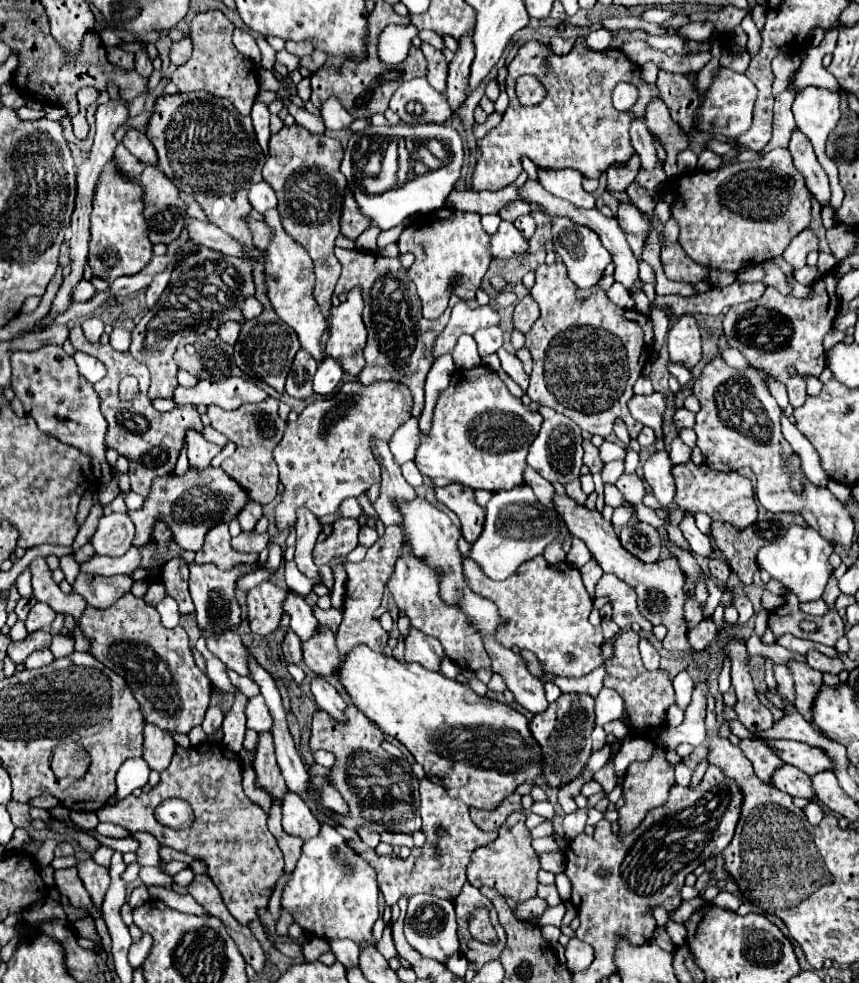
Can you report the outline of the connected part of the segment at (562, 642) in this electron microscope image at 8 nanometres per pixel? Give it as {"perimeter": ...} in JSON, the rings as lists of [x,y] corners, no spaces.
{"perimeter":[[[535,556],[533,560],[523,562],[507,580],[495,582],[477,572],[477,564],[471,558],[463,560],[467,586],[475,594],[495,602],[499,608],[503,622],[497,628],[495,640],[505,648],[531,650],[543,662],[545,672],[573,678],[587,676],[603,662],[603,634],[601,628],[593,628],[589,624],[593,602],[579,572],[566,562],[551,566],[543,556]]]}

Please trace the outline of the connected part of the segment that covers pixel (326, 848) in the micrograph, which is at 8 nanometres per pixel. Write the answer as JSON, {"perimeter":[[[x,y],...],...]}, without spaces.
{"perimeter":[[[321,816],[321,832],[317,838],[311,838],[303,844],[301,848],[301,858],[297,860],[297,866],[283,886],[281,892],[281,908],[291,914],[293,922],[303,928],[307,936],[313,938],[323,938],[323,940],[353,940],[359,948],[361,944],[375,946],[377,940],[373,938],[373,924],[379,916],[377,910],[377,898],[379,898],[379,888],[377,888],[377,872],[371,864],[367,864],[349,844],[347,840],[335,830],[335,824],[327,816]]]}

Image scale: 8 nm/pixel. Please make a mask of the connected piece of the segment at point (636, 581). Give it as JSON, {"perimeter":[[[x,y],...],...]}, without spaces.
{"perimeter":[[[555,494],[555,508],[557,512],[563,516],[569,532],[575,538],[581,538],[589,552],[595,556],[595,560],[599,562],[599,566],[603,568],[603,572],[611,572],[615,576],[619,576],[621,580],[625,580],[629,586],[635,588],[637,592],[637,608],[639,612],[653,624],[663,624],[667,628],[667,636],[663,640],[663,648],[669,650],[673,656],[681,656],[683,654],[699,654],[697,650],[691,648],[689,640],[687,640],[687,622],[685,622],[685,602],[687,602],[687,594],[683,592],[683,584],[685,584],[685,572],[679,568],[677,560],[673,556],[663,558],[659,562],[653,564],[645,564],[641,560],[635,560],[635,556],[631,556],[627,550],[623,550],[623,546],[619,544],[617,532],[613,530],[613,526],[609,522],[603,520],[603,516],[595,510],[587,510],[585,506],[579,506],[575,500],[571,500],[567,494],[559,496]]]}

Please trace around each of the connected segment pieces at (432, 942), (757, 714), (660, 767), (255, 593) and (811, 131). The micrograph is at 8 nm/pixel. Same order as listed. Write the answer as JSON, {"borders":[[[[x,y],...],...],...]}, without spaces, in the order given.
{"borders":[[[[417,894],[409,898],[407,920],[405,920],[405,938],[407,942],[421,952],[425,958],[433,958],[441,964],[447,962],[453,954],[459,952],[459,938],[457,938],[457,920],[455,910],[449,900],[431,896],[431,894]]],[[[727,638],[725,648],[729,650],[731,656],[731,678],[733,678],[733,688],[737,692],[737,702],[733,706],[737,720],[751,732],[767,732],[773,728],[773,714],[769,712],[767,706],[763,706],[755,694],[755,684],[749,676],[747,668],[747,650],[745,644]]],[[[659,750],[651,760],[645,762],[633,762],[627,772],[625,772],[625,782],[623,782],[623,796],[625,796],[625,804],[617,810],[619,814],[619,836],[629,836],[647,816],[649,810],[661,806],[667,802],[667,794],[671,790],[671,786],[675,784],[673,778],[673,764],[669,764],[663,756],[663,752]]],[[[263,582],[249,590],[247,608],[249,608],[249,624],[251,630],[259,636],[267,636],[279,628],[283,616],[283,602],[287,598],[287,590],[277,588],[271,582]]],[[[807,86],[803,88],[801,92],[797,92],[795,96],[795,102],[793,102],[793,114],[795,114],[795,122],[797,122],[797,128],[811,140],[813,148],[815,148],[815,154],[823,166],[823,170],[827,172],[829,180],[831,180],[831,206],[837,208],[839,202],[843,200],[843,190],[839,186],[839,180],[837,180],[837,166],[833,162],[829,162],[827,154],[825,154],[825,142],[827,142],[827,136],[831,134],[831,130],[837,126],[839,118],[841,118],[841,110],[839,110],[839,94],[837,92],[829,92],[825,88],[817,88],[817,86]]]]}

